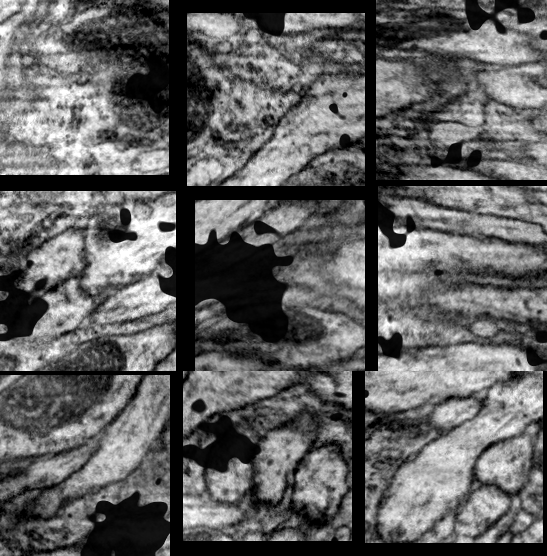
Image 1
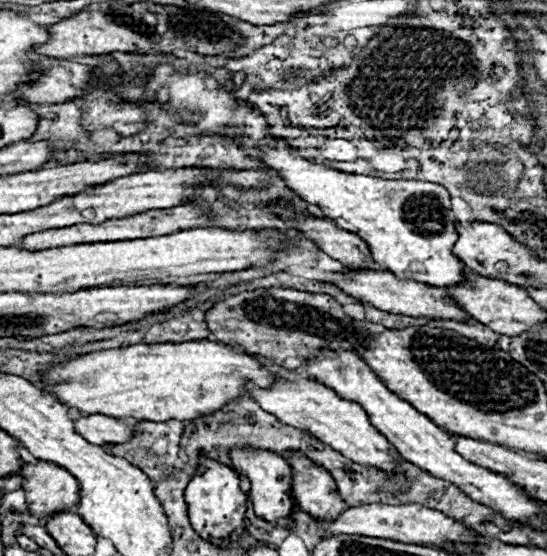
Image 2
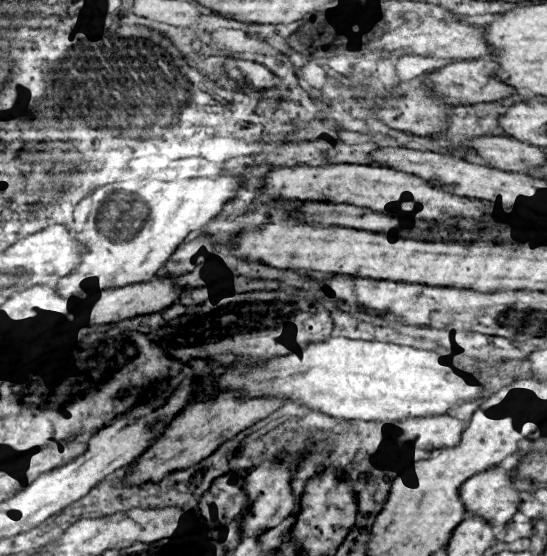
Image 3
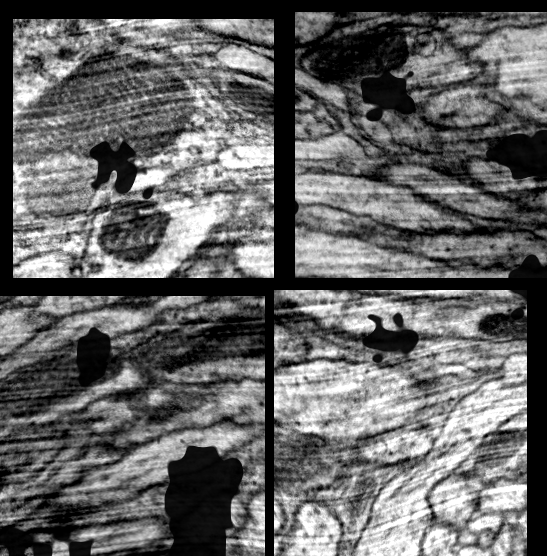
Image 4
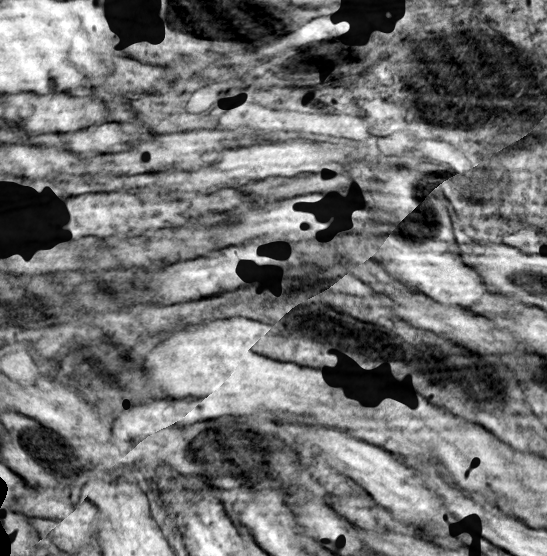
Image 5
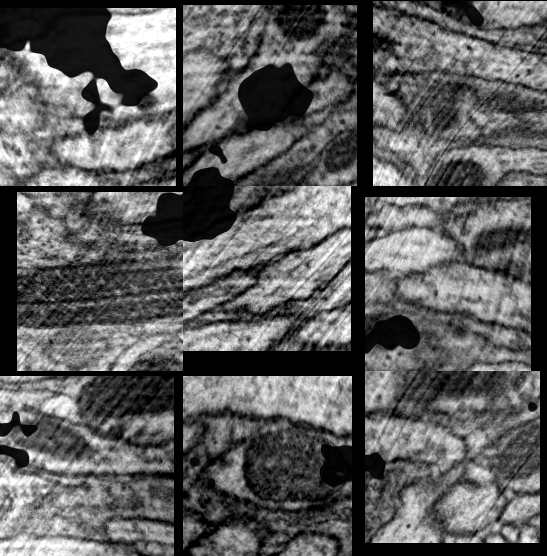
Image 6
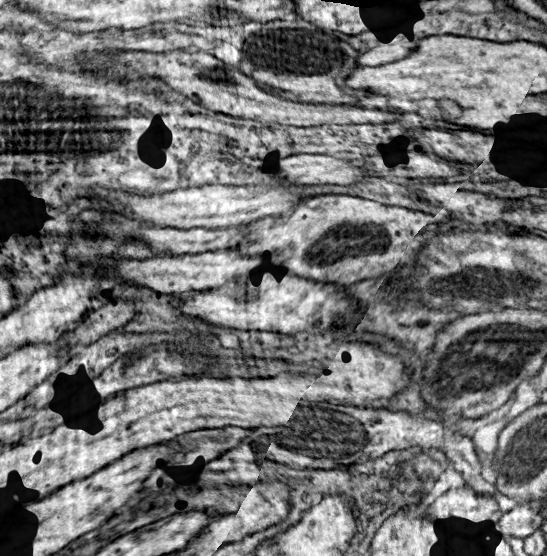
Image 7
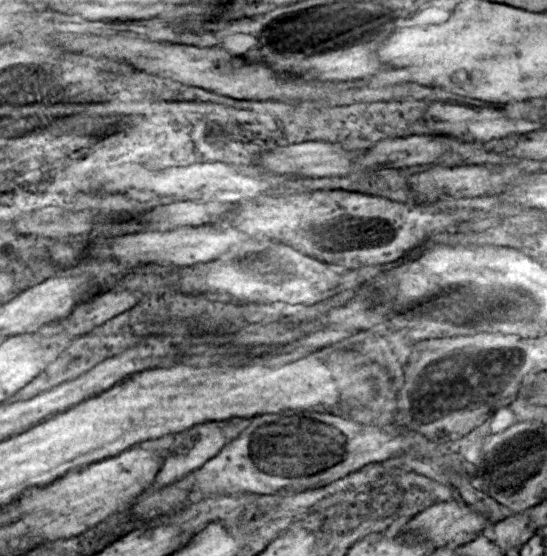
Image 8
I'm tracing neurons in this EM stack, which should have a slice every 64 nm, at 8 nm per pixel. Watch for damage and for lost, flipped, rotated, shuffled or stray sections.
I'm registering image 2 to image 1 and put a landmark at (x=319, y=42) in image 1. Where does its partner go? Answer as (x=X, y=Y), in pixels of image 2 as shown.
(x=211, y=28)

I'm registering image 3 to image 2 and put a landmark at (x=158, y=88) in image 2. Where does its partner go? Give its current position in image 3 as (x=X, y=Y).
(x=388, y=88)

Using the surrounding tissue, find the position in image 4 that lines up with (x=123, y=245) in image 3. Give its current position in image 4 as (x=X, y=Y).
(x=134, y=261)

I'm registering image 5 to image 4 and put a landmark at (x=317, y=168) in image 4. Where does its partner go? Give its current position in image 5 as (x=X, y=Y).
(x=274, y=139)

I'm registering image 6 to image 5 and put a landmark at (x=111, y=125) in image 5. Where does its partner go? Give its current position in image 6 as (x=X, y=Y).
(x=72, y=170)

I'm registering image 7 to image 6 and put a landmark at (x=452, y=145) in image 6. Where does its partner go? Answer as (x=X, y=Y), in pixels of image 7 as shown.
(x=483, y=309)

